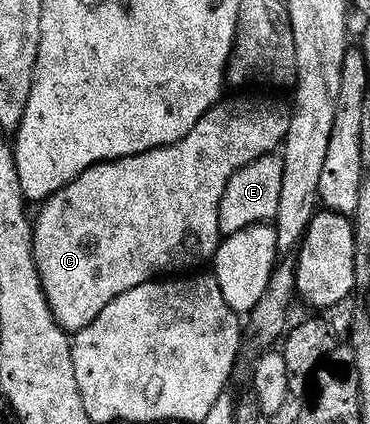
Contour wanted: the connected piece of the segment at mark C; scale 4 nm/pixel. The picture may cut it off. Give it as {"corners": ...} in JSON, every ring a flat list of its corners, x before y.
{"corners":[[229,99,217,104,208,111,187,133,185,139,178,143,172,143,170,147,156,147,154,151,145,151,142,155,132,155,126,159,113,159,108,163,96,163,93,167,88,167,75,181,71,181,65,187,59,189,50,199,46,199,40,204,38,215,35,215,35,226,33,229,33,244,37,256,37,266,41,269,41,283,45,286,45,296,49,299,49,304,53,310,53,315,57,318,63,330,67,333,82,331,111,301,115,301,125,291,135,289,139,285,150,282,154,277,161,277,165,270,172,265,177,273,185,273,188,267,197,267,200,263,205,263,214,258,218,247,223,242,223,236,219,229,219,205,223,201,223,193,227,193,227,185,231,177,239,169,251,165,259,157,272,155,284,144,287,133,291,129,291,117,293,112,290,104,280,103,277,99]]}

